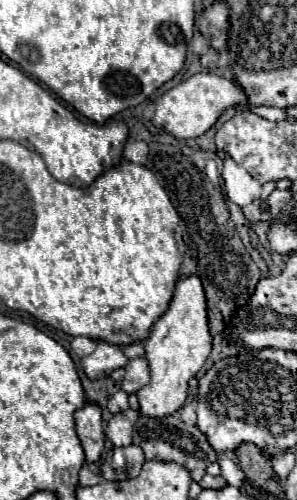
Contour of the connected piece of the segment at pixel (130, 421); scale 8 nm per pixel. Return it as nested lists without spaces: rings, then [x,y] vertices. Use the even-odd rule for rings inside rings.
[[[128,408],[124,412],[114,414],[104,432],[114,446],[128,446],[132,442],[132,430],[136,420],[138,420],[138,412]]]

